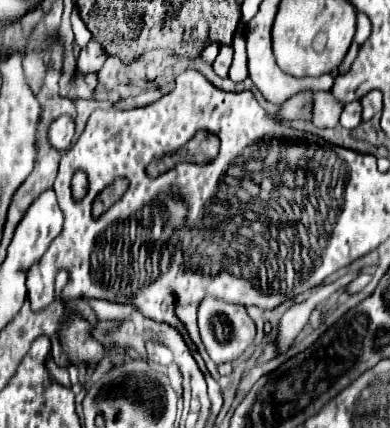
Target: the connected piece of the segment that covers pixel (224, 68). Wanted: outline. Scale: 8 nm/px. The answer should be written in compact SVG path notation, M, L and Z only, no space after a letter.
M220 46L218 56L216 56L214 64L212 64L214 72L216 72L220 78L228 78L230 64L232 64L232 46Z

